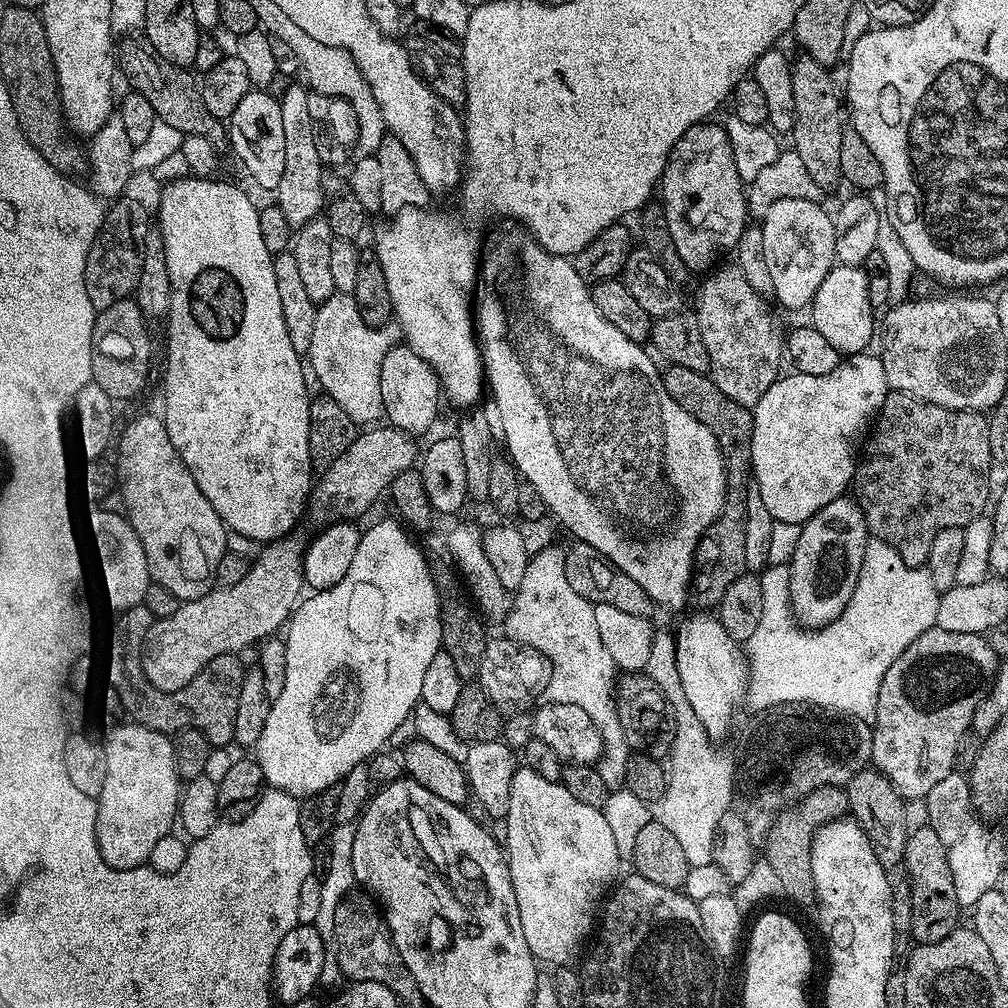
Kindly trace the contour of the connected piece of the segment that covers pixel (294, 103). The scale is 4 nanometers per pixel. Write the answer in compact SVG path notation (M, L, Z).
M292 84L285 90L284 96L279 97L282 110L282 130L286 133L286 170L282 170L282 182L278 189L278 206L282 214L286 214L286 222L293 226L309 224L311 220L321 215L326 204L322 190L322 174L325 165L318 158L316 145L316 125L310 118L309 89L300 84Z

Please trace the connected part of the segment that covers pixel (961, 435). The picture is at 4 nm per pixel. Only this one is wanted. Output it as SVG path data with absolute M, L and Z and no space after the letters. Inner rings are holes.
M889 391L874 417L867 440L862 448L864 460L862 456L857 463L850 485L851 491L856 491L856 504L875 539L894 546L906 566L923 569L932 553L934 538L947 528L964 529L987 504L985 491L992 462L987 419L980 412L955 412L953 408L923 404L905 392Z

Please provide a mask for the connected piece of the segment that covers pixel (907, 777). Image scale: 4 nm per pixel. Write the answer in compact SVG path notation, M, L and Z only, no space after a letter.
M937 626L918 635L888 667L878 690L871 763L896 785L901 797L927 797L928 792L946 778L946 774L954 771L955 764L952 763L956 760L960 739L969 735L974 710L978 710L980 703L988 697L992 683L996 681L997 667L998 657L983 635L954 633Z

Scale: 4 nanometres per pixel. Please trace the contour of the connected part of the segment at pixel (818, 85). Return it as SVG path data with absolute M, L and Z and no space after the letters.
M800 58L795 61L792 68L793 88L794 88L794 114L796 121L790 133L792 139L791 147L798 154L798 158L802 158L802 162L806 166L810 178L814 178L814 182L818 182L818 186L825 190L831 190L836 183L841 183L842 177L840 167L842 166L842 134L844 133L845 121L840 121L840 108L842 112L842 100L836 97L836 84L832 81L832 76L825 65L814 62L807 58Z

